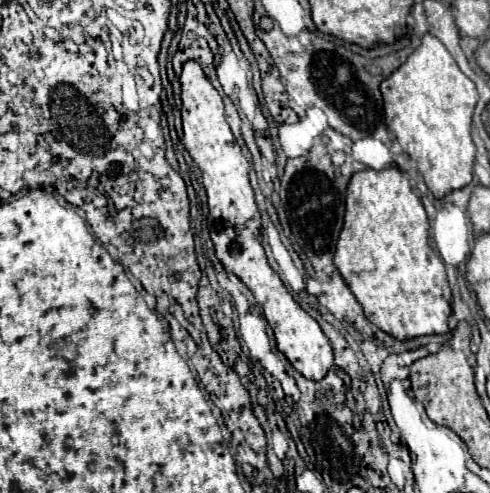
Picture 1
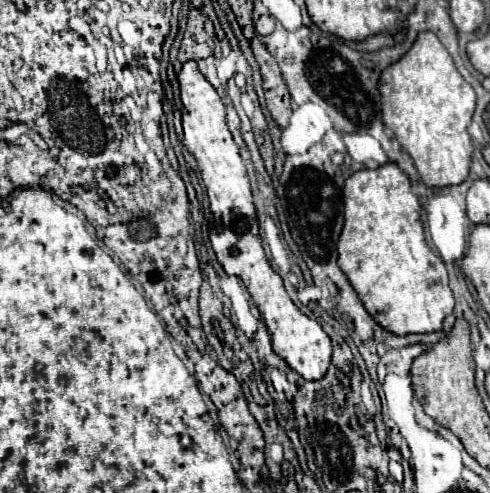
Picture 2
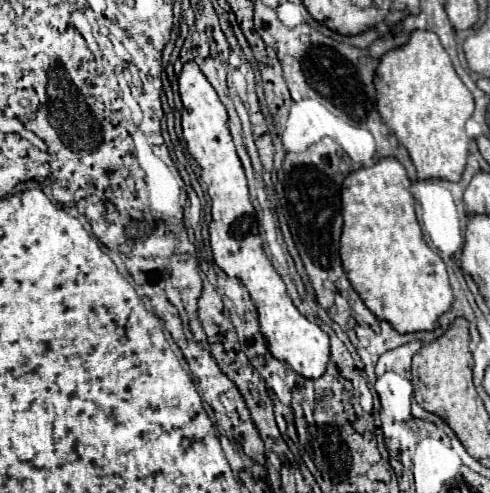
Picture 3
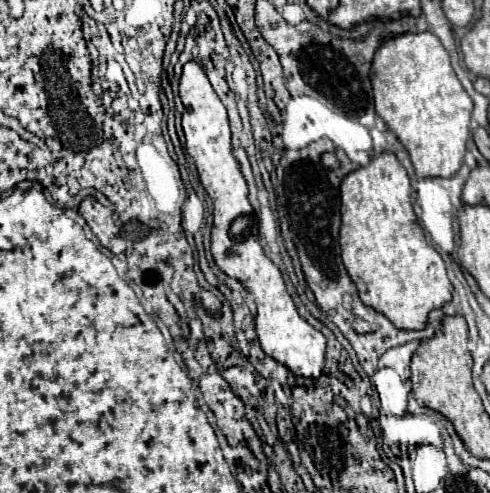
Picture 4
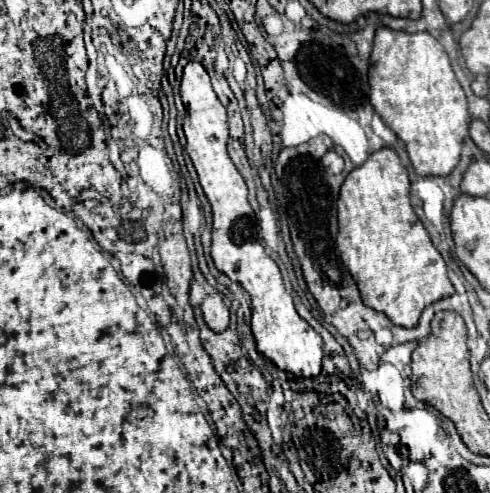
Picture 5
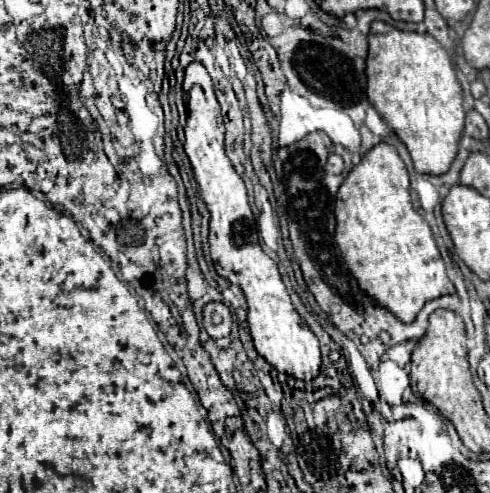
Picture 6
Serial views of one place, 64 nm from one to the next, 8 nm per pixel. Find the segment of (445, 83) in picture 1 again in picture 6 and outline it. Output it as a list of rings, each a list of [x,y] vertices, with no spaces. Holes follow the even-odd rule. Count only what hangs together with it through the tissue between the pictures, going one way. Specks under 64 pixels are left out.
[[[374,22],[366,60],[368,100],[384,122],[406,144],[420,174],[446,174],[464,134],[464,94],[446,48],[430,34],[402,32],[386,22]]]

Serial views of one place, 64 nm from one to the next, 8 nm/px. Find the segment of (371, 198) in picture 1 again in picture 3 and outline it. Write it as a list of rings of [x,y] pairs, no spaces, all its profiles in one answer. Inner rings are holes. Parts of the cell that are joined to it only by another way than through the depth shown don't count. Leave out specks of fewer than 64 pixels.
[[[382,158],[370,168],[360,168],[344,178],[342,184],[342,238],[340,238],[340,258],[342,268],[368,306],[368,310],[378,318],[390,322],[390,326],[400,332],[422,332],[438,328],[438,318],[452,308],[454,296],[448,284],[448,272],[436,250],[430,250],[414,212],[414,196],[410,192],[410,180],[404,166],[396,158]]]

